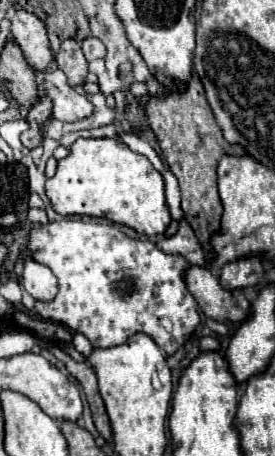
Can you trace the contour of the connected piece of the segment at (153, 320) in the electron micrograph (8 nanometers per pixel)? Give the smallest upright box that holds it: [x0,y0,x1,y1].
[28,216,200,356]

